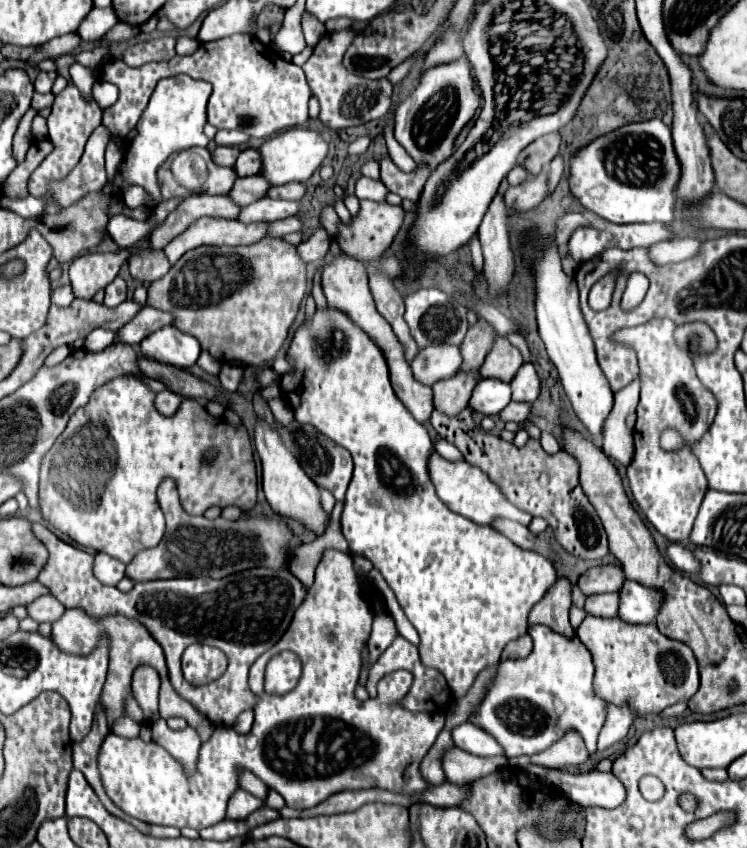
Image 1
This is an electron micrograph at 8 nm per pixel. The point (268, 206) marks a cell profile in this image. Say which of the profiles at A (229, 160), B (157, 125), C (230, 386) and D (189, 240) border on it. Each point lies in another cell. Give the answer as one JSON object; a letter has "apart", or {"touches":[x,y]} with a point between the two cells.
{"A":"apart","B":"apart","C":"apart","D":{"touches":[254,222]}}

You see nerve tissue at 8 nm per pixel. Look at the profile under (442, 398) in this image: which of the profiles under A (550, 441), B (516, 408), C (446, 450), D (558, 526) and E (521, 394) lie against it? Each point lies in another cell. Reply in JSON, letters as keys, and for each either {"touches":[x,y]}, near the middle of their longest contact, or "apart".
{"A":"apart","B":"apart","C":"apart","D":{"touches":[450,414]},"E":"apart"}

